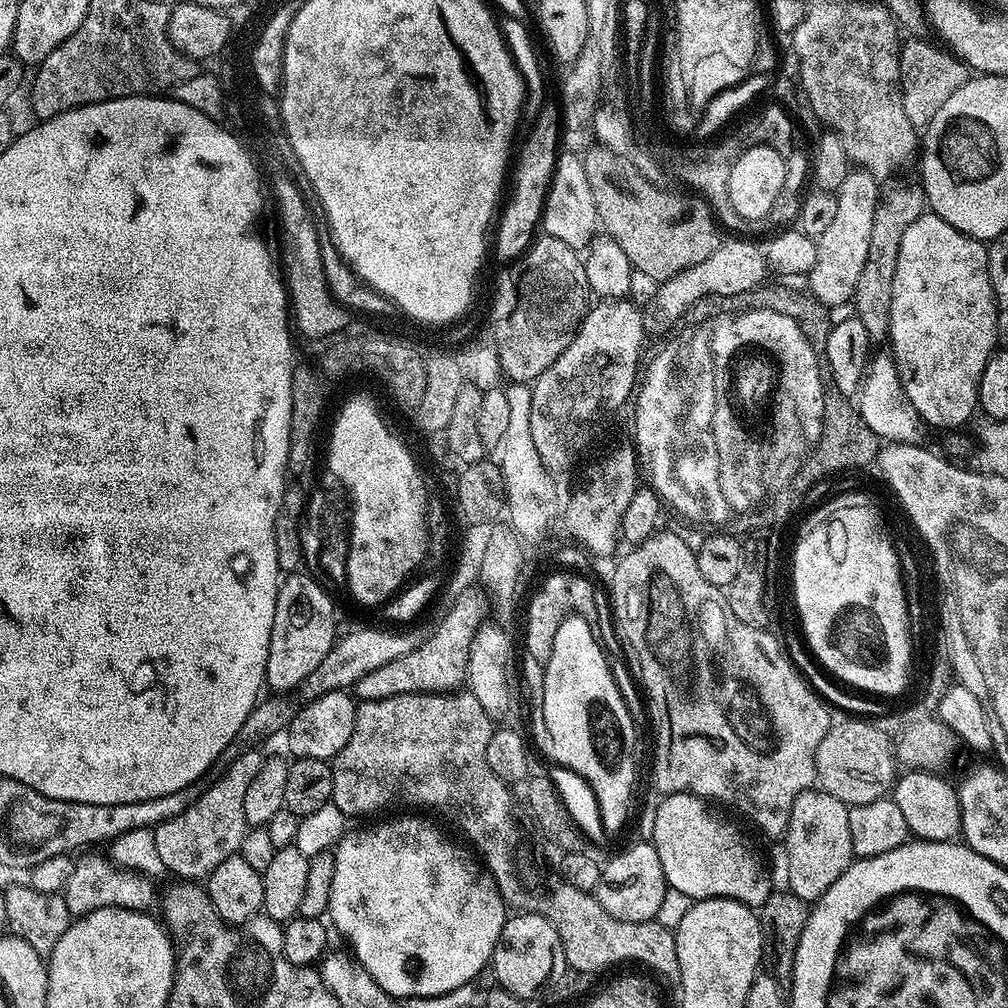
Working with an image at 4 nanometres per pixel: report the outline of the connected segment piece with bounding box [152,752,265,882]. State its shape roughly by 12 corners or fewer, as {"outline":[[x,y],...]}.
{"outline":[[244,752],[152,837],[165,869],[207,878],[237,855],[246,789],[265,757]]}

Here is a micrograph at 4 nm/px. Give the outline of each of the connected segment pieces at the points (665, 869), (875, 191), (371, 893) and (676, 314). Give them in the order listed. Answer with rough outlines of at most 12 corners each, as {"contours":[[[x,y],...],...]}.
{"contours":[[[664,796],[650,842],[669,888],[756,910],[774,891],[732,824]],[[849,170],[838,214],[806,278],[823,304],[846,304],[870,250],[881,185]],[[416,814],[345,831],[327,915],[389,997],[489,967],[500,885]],[[748,238],[663,281],[646,316],[664,332],[703,296],[753,292],[770,260]]]}

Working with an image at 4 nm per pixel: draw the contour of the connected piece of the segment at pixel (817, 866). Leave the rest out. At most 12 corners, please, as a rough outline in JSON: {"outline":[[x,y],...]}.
{"outline":[[802,793],[782,843],[787,891],[815,902],[854,863],[849,805]]}

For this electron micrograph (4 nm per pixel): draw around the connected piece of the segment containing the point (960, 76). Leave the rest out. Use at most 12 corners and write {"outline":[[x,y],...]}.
{"outline":[[905,39],[900,97],[927,126],[970,79],[947,47]]}

